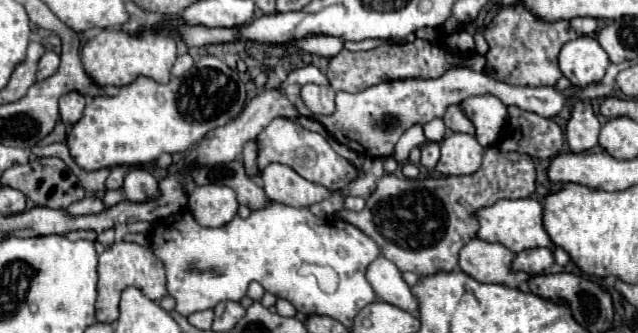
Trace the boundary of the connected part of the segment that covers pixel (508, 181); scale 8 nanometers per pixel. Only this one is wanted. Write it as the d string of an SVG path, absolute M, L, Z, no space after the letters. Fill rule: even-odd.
M489 147L483 153L483 163L477 173L465 177L427 177L427 179L399 179L391 173L383 175L377 183L375 193L367 199L363 211L355 213L349 209L341 209L337 215L347 223L359 227L363 233L373 237L389 261L393 261L401 271L413 271L421 277L435 273L449 273L457 269L459 249L471 241L479 231L477 211L483 207L491 207L499 199L525 199L535 191L535 165L525 153L505 153L497 151L497 147Z

